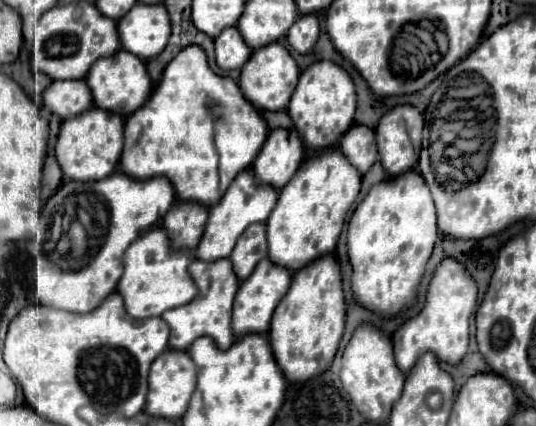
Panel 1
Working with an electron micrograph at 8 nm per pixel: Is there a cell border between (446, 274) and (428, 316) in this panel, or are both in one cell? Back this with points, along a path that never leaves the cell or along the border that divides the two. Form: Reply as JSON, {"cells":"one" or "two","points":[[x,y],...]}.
{"cells":"one","points":[[435,297]]}

